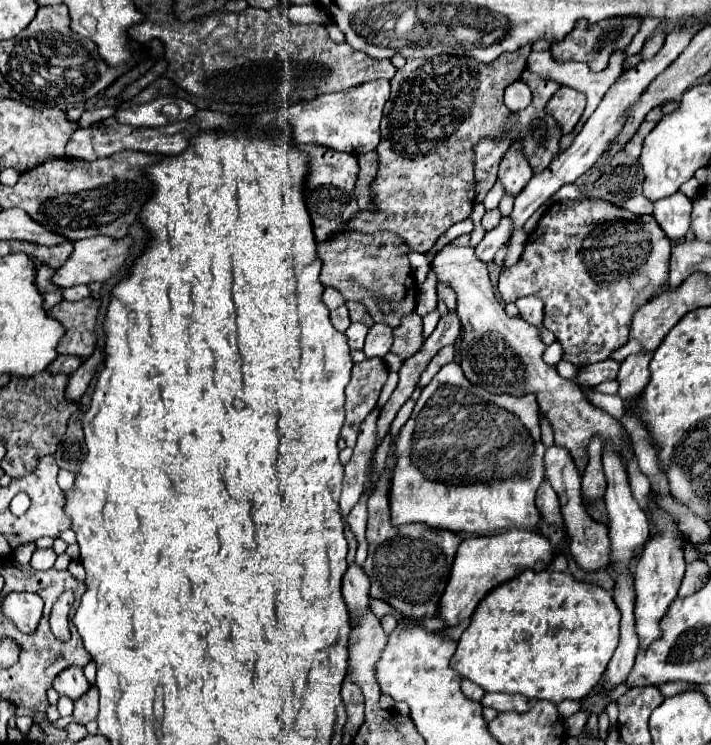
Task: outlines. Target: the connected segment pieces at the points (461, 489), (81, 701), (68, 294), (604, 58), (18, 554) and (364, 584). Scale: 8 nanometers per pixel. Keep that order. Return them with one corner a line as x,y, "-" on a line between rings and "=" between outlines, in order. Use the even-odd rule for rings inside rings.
448,363
422,389
410,419
400,431
400,439
396,439
396,451
398,461
396,467
390,471
392,525
426,523
438,529
450,529
452,533
458,533
462,537
474,537
496,535
512,529
502,525
536,527
536,523
540,521
540,513
534,505
534,495
544,481
542,457
546,447
540,439
538,403
534,395
492,395
482,387
472,385
464,377
458,363
-
468,463
472,463
470,471
464,469
-
444,467
452,467
452,471
436,481
428,479
428,471
434,469
440,473
444,471
=
90,685
90,689
74,699
74,721
80,725
86,725
88,721
96,719
98,715
98,707
96,707
96,699
98,699
98,691
94,685
=
76,285
76,287
68,287
68,289
64,289
62,291
62,297
66,299
66,301
80,301
80,299
84,299
84,297
88,297
88,287
86,285
=
628,15
628,17
612,17
612,19
604,19
600,23
588,23
586,19
580,19
576,23
574,31
570,31
570,35
564,37
564,41
552,43
550,53
558,63
582,61
592,71
602,71
602,69
606,69
608,59
610,59
610,55
614,51
626,49
632,43
632,39
638,33
640,25
642,25
642,19
640,17
632,17
632,15
=
34,543
20,545
20,547
16,547
16,551
14,551
14,559
16,559
20,565
26,565
26,563
30,563
30,557
32,557
34,549
36,549
=
350,563
344,577
342,577
342,595
348,605
348,611
354,617
364,615
364,609
368,609
368,577
364,575
362,567
356,563

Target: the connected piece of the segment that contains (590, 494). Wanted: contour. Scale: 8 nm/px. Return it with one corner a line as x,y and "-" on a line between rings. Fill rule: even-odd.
592,439
588,445
590,461
586,473
582,477
582,491
586,491
584,499
602,499
606,491
606,477
602,471
602,443
600,439

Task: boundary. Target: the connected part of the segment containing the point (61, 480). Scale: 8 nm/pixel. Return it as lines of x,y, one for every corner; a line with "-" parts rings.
60,468
57,481
62,491
65,492
72,488
75,475
66,469

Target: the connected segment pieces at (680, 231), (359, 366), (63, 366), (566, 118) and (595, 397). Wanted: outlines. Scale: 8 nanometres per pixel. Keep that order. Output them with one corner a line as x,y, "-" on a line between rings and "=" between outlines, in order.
680,191
654,203
654,219
672,241
684,239
686,231
690,229
690,213
692,201
=
372,357
354,365
352,379
346,385
346,421
340,433
348,447
356,445
358,429
366,415
376,407
386,377
388,367
384,359
=
58,355
56,357
56,361
52,361
50,363
50,367
48,367
48,371
50,373
66,373
66,375
72,375
78,367
80,367
80,359
76,359
76,357
70,357
70,355
=
562,85
552,97
552,103
548,103
548,111
552,111
556,119
564,123
564,133
570,133
574,129
574,125
580,121
584,113
584,107
586,107
586,97
580,91
566,85
=
584,387
582,389
586,395
588,395
588,399
590,399
590,403
592,405
596,405
596,407
600,407
600,409
604,409
606,413
610,413
614,419
622,419
622,415
624,415
624,411
626,411
626,407
624,407
624,401
618,397
618,395
604,395
604,393
594,393
594,391
590,391
588,387

